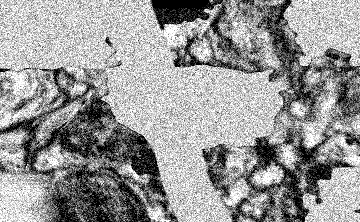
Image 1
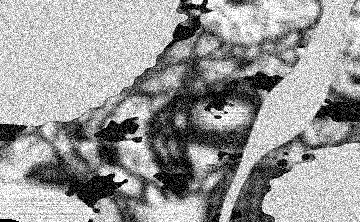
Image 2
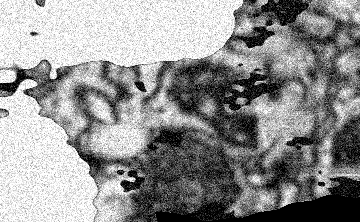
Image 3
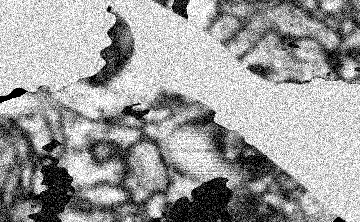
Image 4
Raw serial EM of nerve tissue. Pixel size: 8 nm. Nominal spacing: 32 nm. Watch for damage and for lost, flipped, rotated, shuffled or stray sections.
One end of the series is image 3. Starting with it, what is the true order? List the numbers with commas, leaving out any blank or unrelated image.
3, 4, 1, 2

